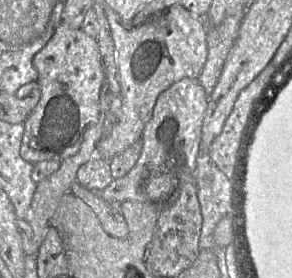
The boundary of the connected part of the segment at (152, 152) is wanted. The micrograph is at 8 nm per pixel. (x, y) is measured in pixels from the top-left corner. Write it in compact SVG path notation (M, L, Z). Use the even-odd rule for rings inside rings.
M183 78L180 81L172 84L165 91L163 91L157 98L151 120L146 124L143 130L142 137L141 137L143 141L143 149L135 166L124 177L113 180L113 182L108 187L100 191L92 191L92 192L96 193L99 197L101 197L107 202L113 202L113 201L147 202L155 205L158 209L169 208L170 206L172 206L178 199L182 187L189 181L195 181L195 171L197 169L197 158L200 154L201 131L202 131L202 125L203 125L205 113L208 107L208 100L209 100L209 96L206 94L204 88L199 84L198 79Z

